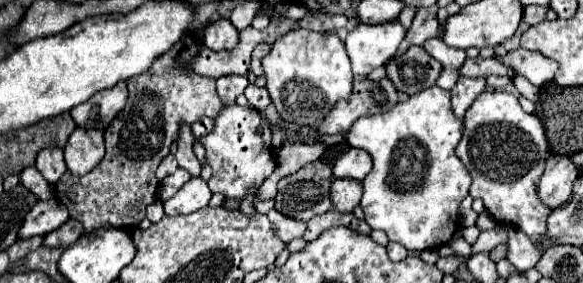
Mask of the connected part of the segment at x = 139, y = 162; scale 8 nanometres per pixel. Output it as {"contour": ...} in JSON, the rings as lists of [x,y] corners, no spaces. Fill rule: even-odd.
{"contour":[[[185,33],[171,51],[163,53],[153,61],[153,65],[139,77],[133,77],[127,81],[129,87],[129,99],[125,107],[117,113],[117,117],[111,121],[111,125],[105,129],[105,157],[103,161],[89,171],[83,177],[75,177],[69,171],[55,183],[55,199],[61,201],[69,209],[69,217],[83,223],[85,233],[95,231],[101,225],[111,225],[119,229],[135,229],[145,219],[145,209],[153,201],[157,201],[159,191],[159,179],[155,177],[155,171],[161,163],[161,159],[169,153],[169,145],[177,139],[179,121],[195,123],[201,117],[215,117],[223,103],[215,91],[215,79],[205,77],[189,69],[185,63],[193,61],[201,53],[201,39],[197,33]]]}

